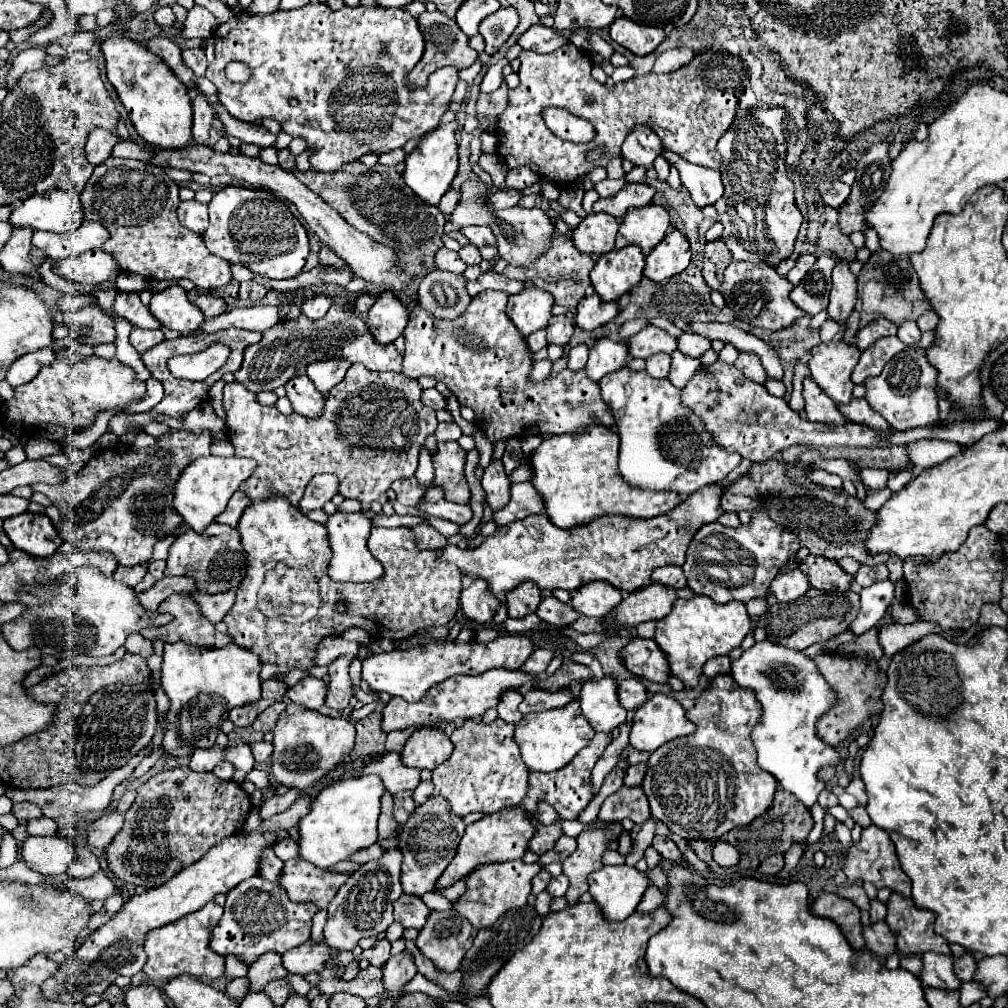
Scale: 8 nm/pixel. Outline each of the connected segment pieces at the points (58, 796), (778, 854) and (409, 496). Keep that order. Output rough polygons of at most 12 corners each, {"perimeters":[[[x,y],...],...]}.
{"perimeters":[[[146,745],[124,767],[94,787],[56,785],[8,789],[10,801],[28,801],[48,819],[104,811],[112,791],[150,753]],[[776,789],[766,813],[720,841],[738,871],[782,871],[784,853],[814,827],[808,807]],[[415,476],[394,481],[397,501],[415,506],[428,487]]]}

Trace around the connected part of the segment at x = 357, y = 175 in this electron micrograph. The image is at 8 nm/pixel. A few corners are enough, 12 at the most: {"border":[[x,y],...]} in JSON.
{"border":[[394,167],[292,173],[352,227],[436,269],[446,219]]}

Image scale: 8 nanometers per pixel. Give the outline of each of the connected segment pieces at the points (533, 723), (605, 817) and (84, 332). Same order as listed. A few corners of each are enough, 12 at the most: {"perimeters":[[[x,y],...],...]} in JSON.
{"perimeters":[[[580,701],[528,713],[514,739],[530,771],[558,771],[594,737]],[[642,787],[618,789],[606,797],[600,821],[636,825],[648,821],[650,809]],[[98,305],[64,313],[78,343],[114,343],[114,319]]]}

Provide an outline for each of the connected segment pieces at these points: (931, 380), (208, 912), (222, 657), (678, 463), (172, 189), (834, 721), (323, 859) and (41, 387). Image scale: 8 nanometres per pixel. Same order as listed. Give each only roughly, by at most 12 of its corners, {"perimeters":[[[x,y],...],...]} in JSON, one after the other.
{"perimeters":[[[904,349],[866,401],[898,431],[938,423],[936,369]],[[222,907],[200,911],[146,935],[144,973],[218,979],[224,957],[208,949]],[[166,643],[166,757],[216,743],[260,697],[260,657]],[[668,379],[600,381],[632,487],[690,497],[738,453],[714,445]],[[110,157],[82,191],[102,249],[150,281],[232,279],[164,169]],[[814,657],[838,705],[818,725],[836,747],[884,709],[886,673],[868,657]],[[346,777],[300,821],[300,857],[332,867],[378,841],[384,783]],[[56,351],[2,403],[24,429],[90,427],[146,393],[114,359]]]}

